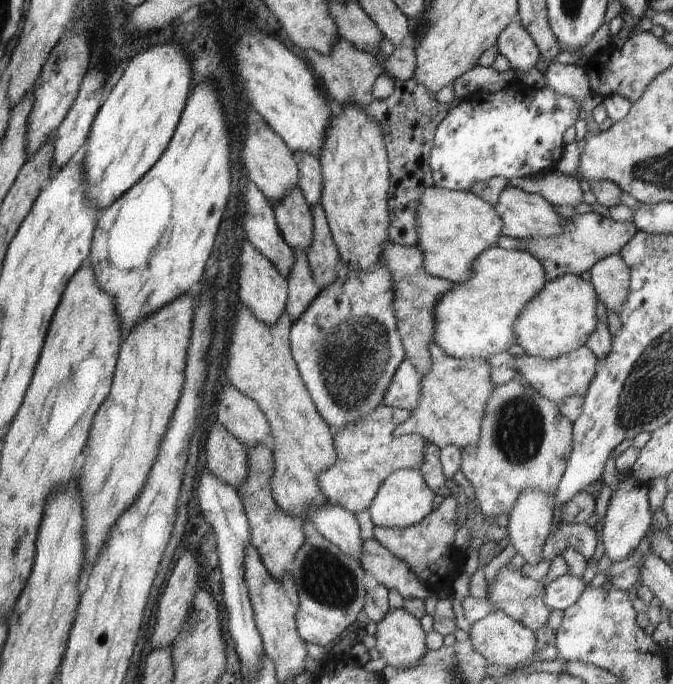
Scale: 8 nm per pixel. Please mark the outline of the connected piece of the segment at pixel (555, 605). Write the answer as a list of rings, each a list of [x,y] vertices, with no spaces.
[[[565,574],[544,587],[543,601],[551,611],[565,611],[580,598],[585,586],[586,582],[581,578]]]

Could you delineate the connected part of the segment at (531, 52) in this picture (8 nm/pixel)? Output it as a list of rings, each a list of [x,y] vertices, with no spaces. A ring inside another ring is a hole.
[[[516,19],[504,27],[504,30],[498,35],[495,45],[499,54],[505,56],[506,60],[511,64],[512,70],[516,68],[522,72],[526,72],[536,66],[540,56],[536,43],[527,33],[527,30],[519,22],[516,22]]]

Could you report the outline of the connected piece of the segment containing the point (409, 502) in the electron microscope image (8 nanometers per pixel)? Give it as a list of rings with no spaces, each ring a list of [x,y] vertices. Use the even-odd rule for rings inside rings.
[[[400,469],[393,472],[376,491],[371,502],[371,520],[375,526],[386,528],[406,528],[418,524],[432,512],[434,491],[426,484],[418,469]]]

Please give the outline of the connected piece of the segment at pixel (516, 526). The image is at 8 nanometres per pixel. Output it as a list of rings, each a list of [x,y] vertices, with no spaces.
[[[526,489],[515,500],[508,517],[505,535],[517,550],[517,554],[521,554],[528,564],[537,564],[542,560],[543,546],[553,527],[556,504],[555,492],[548,494],[540,492],[538,489]]]

